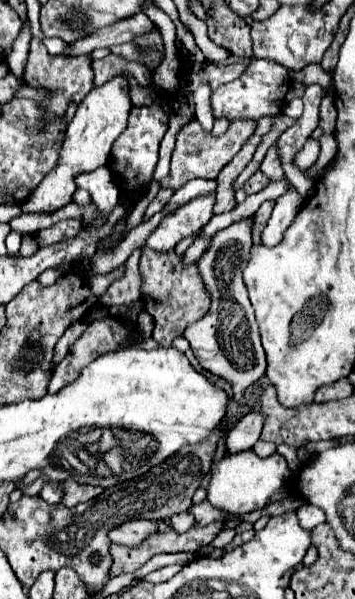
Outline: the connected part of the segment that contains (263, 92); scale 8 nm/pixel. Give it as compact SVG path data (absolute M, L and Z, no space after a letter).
M255 59L251 67L235 81L225 83L217 87L211 95L211 105L213 105L213 115L221 117L225 115L229 121L239 119L239 117L277 117L281 113L285 95L289 91L289 73L281 65L277 65L271 59Z

